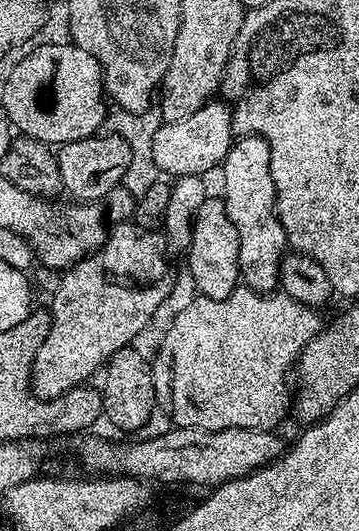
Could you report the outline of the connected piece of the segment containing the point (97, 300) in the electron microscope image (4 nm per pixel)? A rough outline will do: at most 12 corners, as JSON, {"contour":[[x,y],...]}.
{"contour":[[136,221],[64,272],[33,394],[88,384],[169,295]]}

